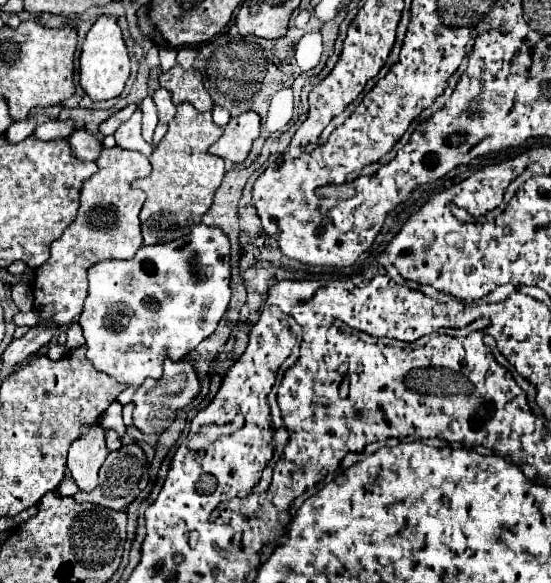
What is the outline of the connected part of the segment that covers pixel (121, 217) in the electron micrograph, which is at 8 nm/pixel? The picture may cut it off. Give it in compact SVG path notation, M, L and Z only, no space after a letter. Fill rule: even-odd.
M114 146L106 148L96 160L98 174L94 174L82 186L80 208L76 220L64 230L64 236L54 240L50 246L50 258L36 270L36 280L32 286L34 310L42 320L54 318L54 324L70 324L82 312L82 304L88 292L86 272L100 260L126 260L136 254L142 246L140 234L140 208L146 200L142 190L130 188L132 180L150 174L150 162L140 152L132 152Z

